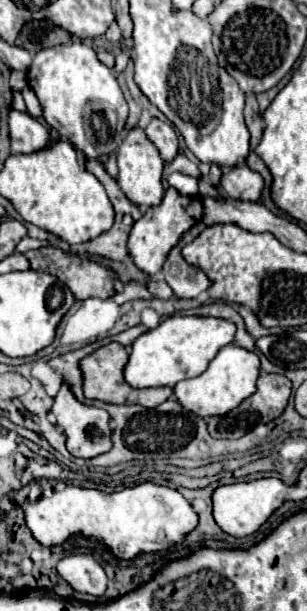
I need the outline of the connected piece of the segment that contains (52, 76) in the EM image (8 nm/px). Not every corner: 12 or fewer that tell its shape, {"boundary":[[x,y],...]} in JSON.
{"boundary":[[94,48],[36,52],[28,86],[44,120],[88,158],[84,106],[128,116],[122,90]]}

